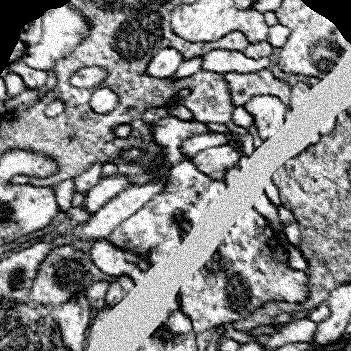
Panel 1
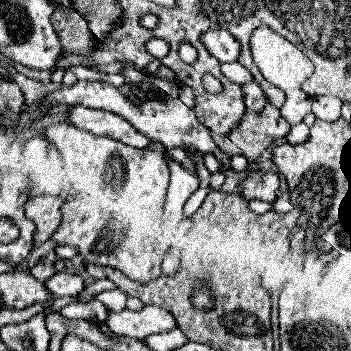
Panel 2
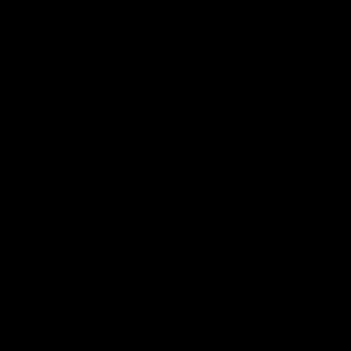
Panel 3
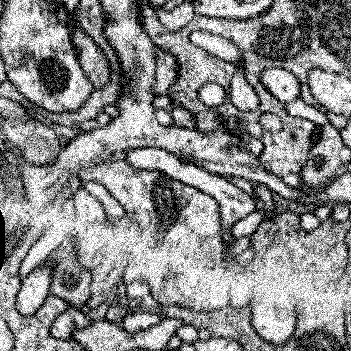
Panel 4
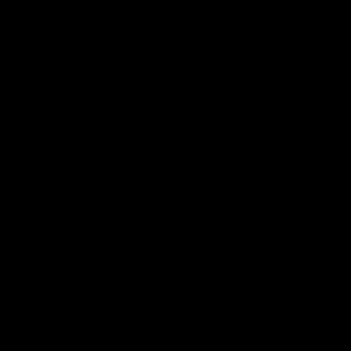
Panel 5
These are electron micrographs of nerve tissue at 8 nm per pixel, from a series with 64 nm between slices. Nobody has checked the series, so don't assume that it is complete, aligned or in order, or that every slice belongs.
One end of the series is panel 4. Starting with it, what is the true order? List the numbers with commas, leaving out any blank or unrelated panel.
4, 2, 1

